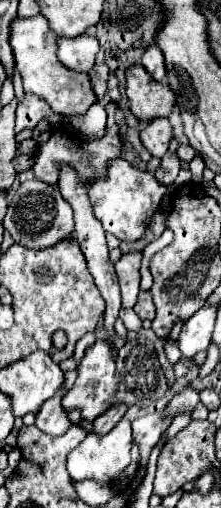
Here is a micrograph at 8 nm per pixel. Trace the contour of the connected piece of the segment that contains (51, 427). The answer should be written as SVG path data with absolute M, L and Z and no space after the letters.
M61 386L57 390L57 394L41 406L41 410L37 412L37 418L35 418L35 426L39 430L43 430L45 434L51 434L51 436L61 436L71 426L71 420L67 418L67 412L61 406L61 398L63 398L63 392L65 392L63 388L65 386Z

